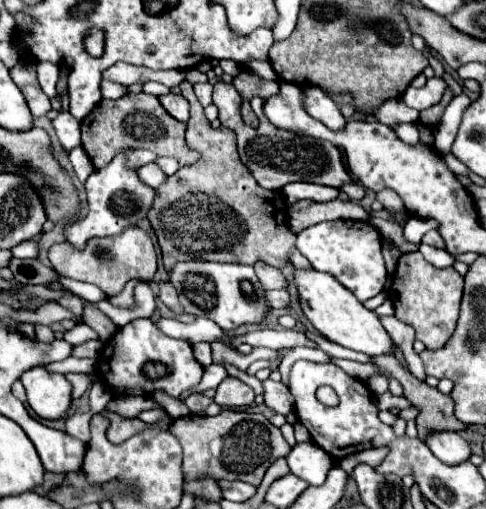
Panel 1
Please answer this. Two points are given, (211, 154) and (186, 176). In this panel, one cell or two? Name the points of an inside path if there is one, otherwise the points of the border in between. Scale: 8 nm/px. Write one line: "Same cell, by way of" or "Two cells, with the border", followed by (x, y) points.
Same cell, by way of (202, 170)

